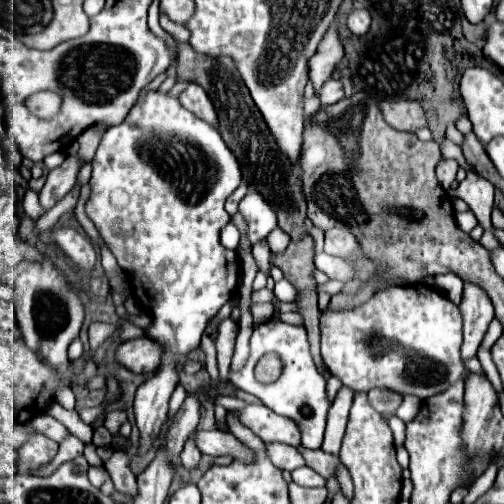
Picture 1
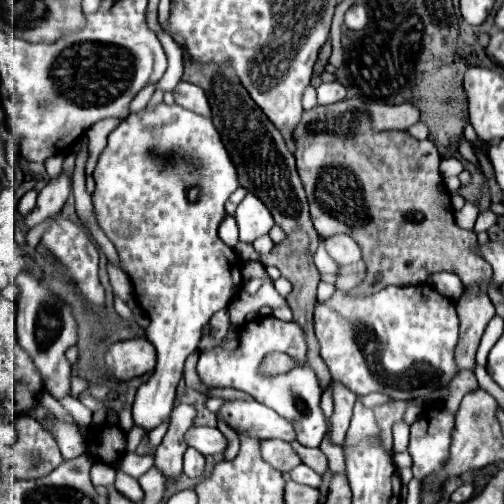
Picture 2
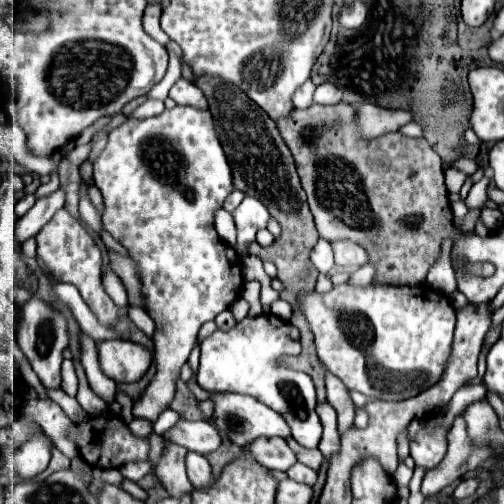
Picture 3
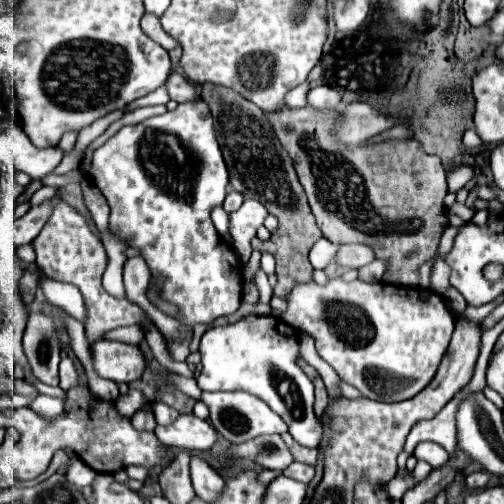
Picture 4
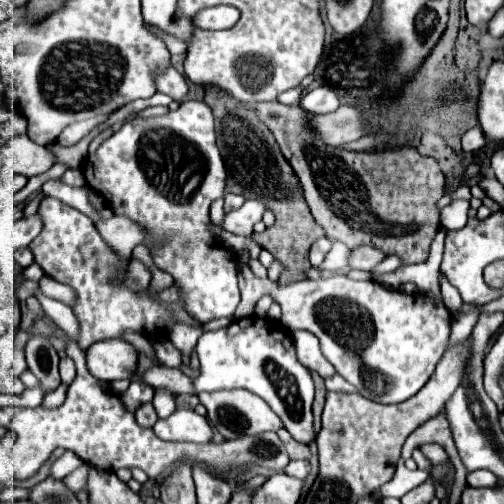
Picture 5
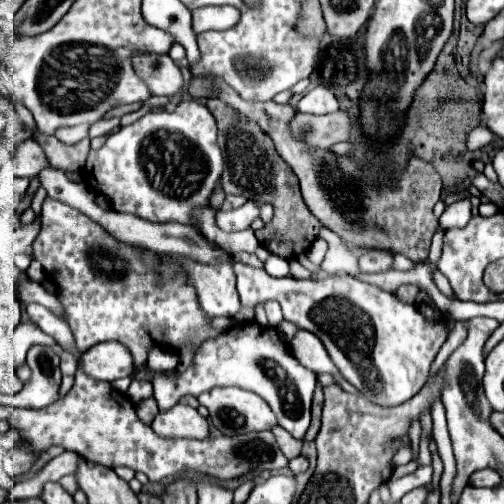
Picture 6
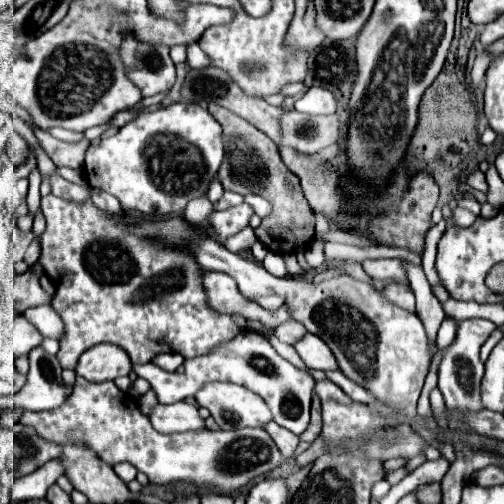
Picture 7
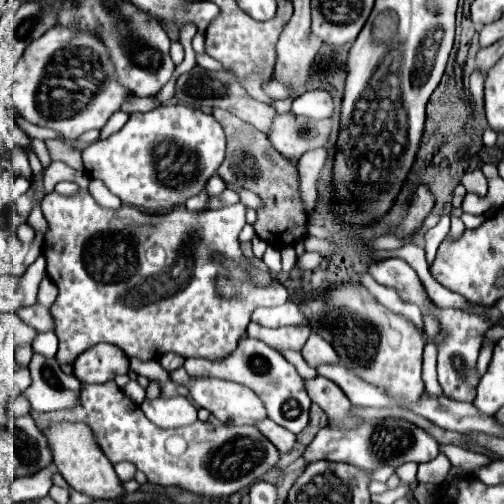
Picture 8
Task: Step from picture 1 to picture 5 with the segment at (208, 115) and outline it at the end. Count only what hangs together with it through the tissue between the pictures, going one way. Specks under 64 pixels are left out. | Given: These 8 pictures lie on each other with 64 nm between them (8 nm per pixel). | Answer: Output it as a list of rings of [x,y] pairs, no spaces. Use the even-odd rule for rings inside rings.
[[[168,68],[168,72],[164,72],[164,76],[156,82],[158,92],[168,94],[170,98],[174,98],[176,102],[180,102],[186,94],[188,94],[188,84],[184,80],[184,76],[176,70],[176,68]]]

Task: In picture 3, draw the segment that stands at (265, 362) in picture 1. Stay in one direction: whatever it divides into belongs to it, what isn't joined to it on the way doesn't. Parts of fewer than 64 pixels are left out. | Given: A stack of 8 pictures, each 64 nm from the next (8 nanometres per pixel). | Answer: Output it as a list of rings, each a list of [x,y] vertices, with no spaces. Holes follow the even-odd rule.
[[[204,74],[204,76],[196,76],[194,84],[202,88],[206,100],[208,100],[208,108],[214,118],[214,126],[216,126],[220,144],[226,152],[226,158],[228,158],[232,174],[234,174],[234,186],[238,190],[242,190],[246,196],[254,196],[254,198],[262,200],[262,204],[268,208],[270,216],[282,228],[280,238],[276,238],[272,246],[262,248],[256,242],[252,242],[252,244],[248,244],[248,254],[254,254],[260,260],[268,260],[278,268],[278,278],[286,286],[286,290],[280,294],[280,298],[292,306],[294,316],[290,318],[290,322],[300,330],[302,346],[304,346],[304,352],[300,356],[288,356],[288,358],[284,358],[284,362],[288,368],[304,370],[314,378],[318,400],[322,402],[326,398],[324,368],[316,356],[314,336],[310,332],[310,326],[298,308],[298,296],[302,292],[312,292],[312,288],[316,286],[316,280],[318,280],[318,270],[310,262],[310,252],[316,246],[320,236],[316,232],[314,218],[312,218],[308,202],[306,202],[306,194],[300,186],[300,178],[296,174],[292,152],[288,150],[286,142],[282,140],[282,136],[276,128],[276,122],[272,118],[268,118],[260,110],[260,106],[256,106],[232,82],[222,80],[220,76]]]

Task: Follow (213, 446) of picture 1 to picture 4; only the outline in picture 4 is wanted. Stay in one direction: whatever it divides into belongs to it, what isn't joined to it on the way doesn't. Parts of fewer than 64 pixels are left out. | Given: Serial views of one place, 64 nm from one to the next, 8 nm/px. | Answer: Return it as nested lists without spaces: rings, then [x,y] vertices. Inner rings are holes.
[[[180,414],[170,426],[156,426],[156,436],[170,448],[184,448],[190,452],[208,452],[216,444],[216,430],[210,422],[194,414]]]

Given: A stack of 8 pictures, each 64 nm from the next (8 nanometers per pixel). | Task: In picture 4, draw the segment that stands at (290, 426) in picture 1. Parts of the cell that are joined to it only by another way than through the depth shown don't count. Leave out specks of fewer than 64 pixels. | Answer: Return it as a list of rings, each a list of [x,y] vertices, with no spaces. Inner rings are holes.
[[[204,392],[202,402],[208,404],[210,408],[210,422],[222,434],[228,442],[232,444],[242,444],[246,440],[252,440],[262,434],[284,434],[288,432],[284,420],[270,410],[266,402],[260,398],[248,394],[248,392]]]

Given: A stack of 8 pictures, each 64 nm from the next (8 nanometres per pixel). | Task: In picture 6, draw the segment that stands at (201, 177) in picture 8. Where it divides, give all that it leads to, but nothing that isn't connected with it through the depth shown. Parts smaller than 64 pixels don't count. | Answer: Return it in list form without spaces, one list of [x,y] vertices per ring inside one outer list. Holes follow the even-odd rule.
[[[180,102],[174,112],[148,112],[130,126],[122,126],[110,134],[100,150],[92,150],[84,166],[84,182],[96,192],[110,200],[116,212],[140,216],[148,222],[178,222],[198,230],[194,210],[204,208],[210,202],[212,192],[220,186],[224,170],[224,158],[216,142],[216,122],[210,110],[196,102]]]

